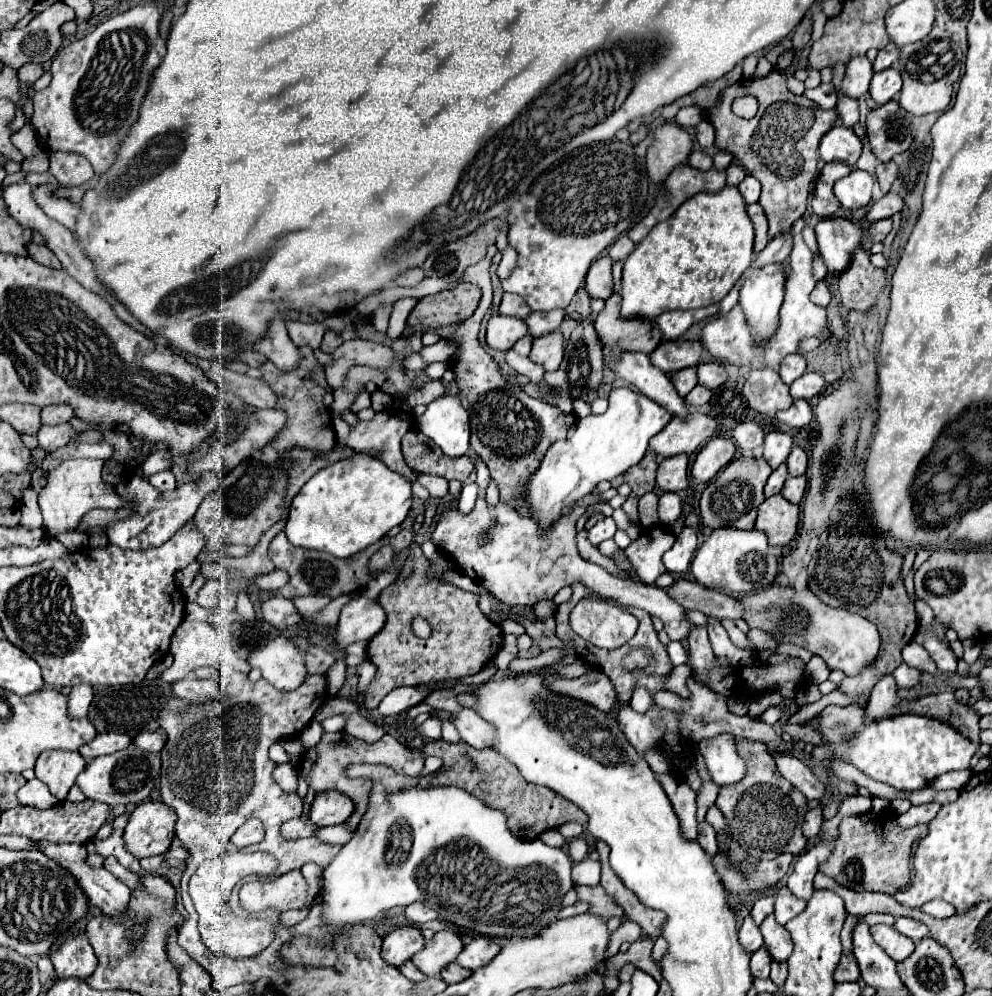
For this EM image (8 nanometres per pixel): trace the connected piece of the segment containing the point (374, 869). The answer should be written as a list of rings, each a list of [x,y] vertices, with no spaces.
[[[373,782],[371,792],[369,792],[369,806],[367,812],[363,814],[357,830],[353,832],[353,838],[341,848],[337,858],[323,870],[323,922],[329,928],[343,928],[351,924],[363,924],[363,922],[373,922],[381,916],[381,912],[393,908],[393,906],[409,906],[413,902],[423,902],[429,908],[435,908],[439,912],[439,918],[445,922],[451,922],[457,928],[473,930],[483,936],[495,936],[495,938],[531,938],[537,936],[543,928],[547,928],[553,920],[557,910],[563,908],[563,894],[573,888],[571,884],[571,858],[561,850],[561,848],[551,848],[539,838],[533,842],[519,840],[511,830],[507,828],[507,814],[503,810],[491,810],[487,804],[483,804],[477,796],[471,796],[463,788],[455,786],[429,786],[429,788],[419,788],[419,786],[407,786],[403,790],[385,790],[381,782]]]

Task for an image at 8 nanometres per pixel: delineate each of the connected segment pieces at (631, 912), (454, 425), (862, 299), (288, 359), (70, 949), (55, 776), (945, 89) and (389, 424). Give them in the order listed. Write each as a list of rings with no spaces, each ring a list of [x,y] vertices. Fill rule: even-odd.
[[[597,840],[595,850],[599,852],[599,862],[601,862],[601,886],[609,892],[609,896],[615,898],[615,902],[625,910],[625,914],[643,928],[643,932],[649,938],[657,938],[659,926],[665,920],[665,914],[643,906],[639,898],[621,884],[621,880],[615,876],[615,872],[609,866],[609,846],[605,842]]]
[[[445,394],[437,400],[433,400],[425,414],[419,416],[417,420],[417,430],[421,430],[425,436],[429,436],[447,456],[451,458],[457,458],[457,456],[463,456],[467,454],[469,450],[469,412],[463,408],[461,404],[461,398],[459,396],[451,396],[451,394]]]
[[[865,248],[855,250],[855,258],[849,268],[839,276],[839,296],[847,310],[869,310],[877,294],[883,290],[885,272],[869,262],[869,252]]]
[[[275,320],[271,326],[271,330],[267,332],[267,336],[255,346],[261,354],[265,354],[281,372],[293,372],[299,368],[299,360],[301,354],[297,350],[297,346],[291,342],[285,322],[283,320]]]
[[[79,934],[71,940],[67,940],[59,950],[55,950],[51,956],[51,962],[55,966],[57,978],[89,978],[97,968],[97,956],[93,954],[93,948],[85,934]]]
[[[45,750],[39,754],[35,764],[35,774],[41,782],[45,782],[51,794],[59,800],[65,800],[65,794],[75,784],[77,774],[83,772],[85,760],[79,752],[65,750]]]
[[[903,66],[901,74],[903,74],[903,88],[899,92],[899,104],[901,108],[905,108],[915,116],[923,116],[929,112],[943,112],[951,102],[953,84],[959,78],[959,70],[953,68],[941,80],[935,80],[935,86],[929,86],[919,78],[909,76]]]
[[[387,410],[375,414],[375,418],[369,422],[357,422],[357,426],[351,428],[347,446],[381,460],[387,468],[403,474],[407,480],[413,482],[419,474],[411,470],[401,456],[401,438],[409,428],[411,422],[401,420],[395,410]]]

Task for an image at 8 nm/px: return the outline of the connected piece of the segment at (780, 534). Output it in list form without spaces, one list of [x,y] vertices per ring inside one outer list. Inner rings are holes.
[[[781,494],[769,496],[759,506],[755,528],[765,532],[771,546],[787,546],[799,524],[799,506],[785,500]]]

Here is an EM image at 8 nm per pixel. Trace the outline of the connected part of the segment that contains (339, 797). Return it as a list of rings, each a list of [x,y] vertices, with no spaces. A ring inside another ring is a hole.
[[[327,790],[315,796],[309,818],[317,826],[337,826],[343,824],[351,816],[351,812],[353,812],[353,802],[347,800],[347,796],[335,790]]]

